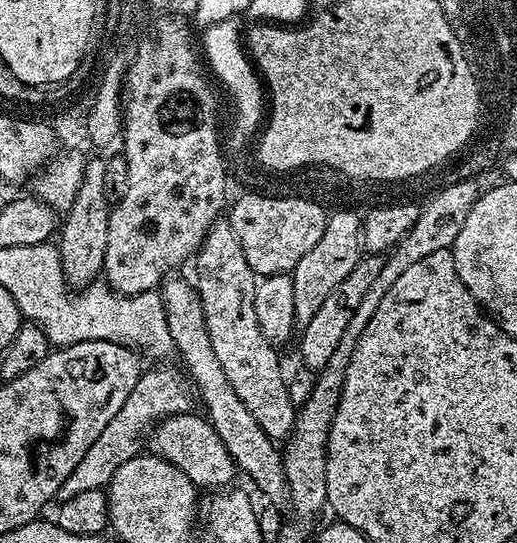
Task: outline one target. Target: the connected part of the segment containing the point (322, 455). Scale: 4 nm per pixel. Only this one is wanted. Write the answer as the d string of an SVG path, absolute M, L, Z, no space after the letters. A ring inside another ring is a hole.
M471 179L460 182L443 184L439 193L434 193L418 210L416 223L399 239L397 245L389 250L385 256L376 280L364 291L364 299L360 299L360 307L352 315L348 328L344 331L336 351L328 358L328 363L317 370L318 378L312 395L308 395L308 403L304 403L297 410L294 418L294 430L290 432L288 440L282 449L282 462L286 476L286 492L288 494L288 509L291 509L302 521L310 521L321 509L327 508L326 503L326 444L330 434L330 424L336 415L336 407L340 403L340 395L344 387L344 379L348 371L348 363L352 359L352 351L356 351L356 343L360 335L364 335L364 327L368 327L368 319L376 315L376 307L380 307L380 299L388 295L392 283L412 267L412 263L420 263L427 255L435 251L453 250L456 235L460 227L464 227L464 219L468 219L468 211L482 196L483 186Z

